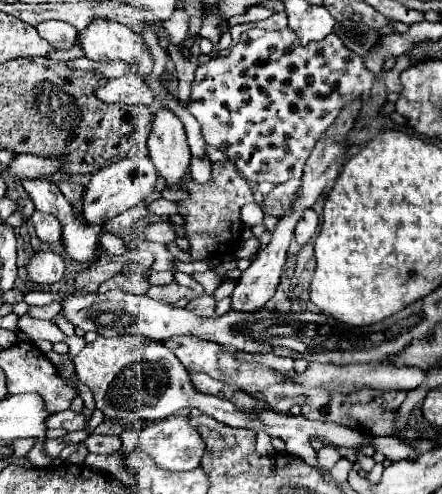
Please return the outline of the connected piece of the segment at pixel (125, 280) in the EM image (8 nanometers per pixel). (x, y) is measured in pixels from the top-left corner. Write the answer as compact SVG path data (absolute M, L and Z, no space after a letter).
M120 273L120 275L114 275L112 279L104 281L104 283L100 285L98 293L106 293L106 291L110 291L110 289L122 289L122 291L126 291L126 293L138 293L138 295L140 295L140 293L146 293L148 287L150 287L150 283L148 283L148 279L146 279L144 275L132 273L132 275L126 275L126 277L124 277L124 273Z

